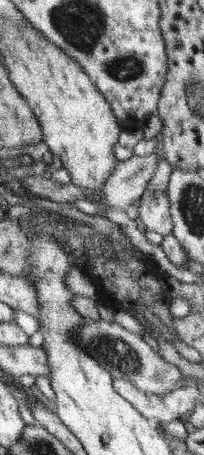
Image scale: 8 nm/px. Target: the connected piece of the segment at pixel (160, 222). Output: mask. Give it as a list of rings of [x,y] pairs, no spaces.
[[[145,191],[138,200],[138,217],[146,225],[146,231],[158,232],[163,237],[172,234],[174,223],[170,215],[170,201],[165,191]]]

